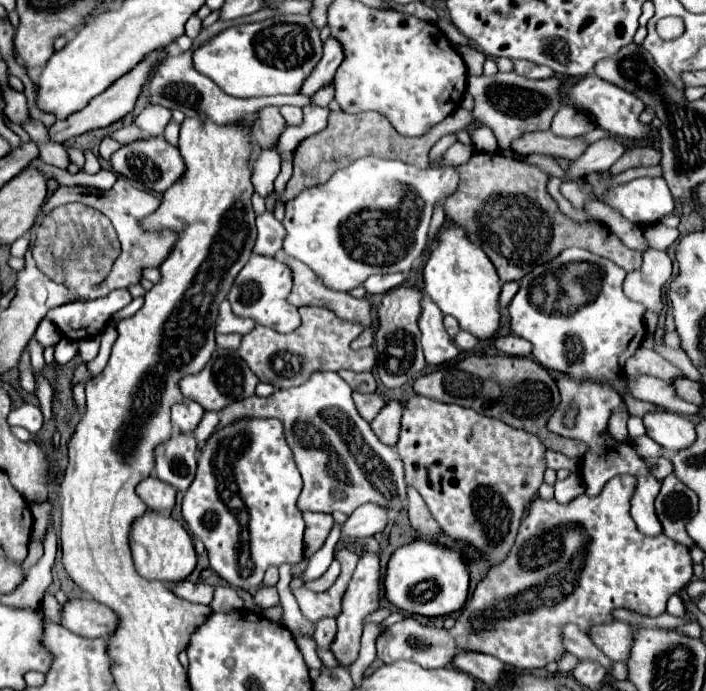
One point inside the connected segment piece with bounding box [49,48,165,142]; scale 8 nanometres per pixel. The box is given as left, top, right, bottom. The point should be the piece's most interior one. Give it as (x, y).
(119, 99)

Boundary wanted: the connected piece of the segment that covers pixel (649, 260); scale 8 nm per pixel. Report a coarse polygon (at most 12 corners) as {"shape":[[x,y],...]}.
{"shape":[[643,252],[629,272],[625,296],[661,312],[661,288],[671,278],[671,258]]}

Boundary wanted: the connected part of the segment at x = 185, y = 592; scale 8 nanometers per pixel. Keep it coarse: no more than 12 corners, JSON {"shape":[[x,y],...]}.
{"shape":[[189,580],[171,582],[169,588],[189,602],[209,604],[213,588]]}

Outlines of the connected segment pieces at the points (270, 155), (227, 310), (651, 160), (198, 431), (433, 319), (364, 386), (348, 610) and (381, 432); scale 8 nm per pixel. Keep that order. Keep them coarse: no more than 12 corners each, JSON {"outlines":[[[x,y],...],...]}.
{"outlines":[[[279,144],[265,148],[253,164],[251,182],[263,200],[281,172]],[[229,300],[221,302],[217,332],[247,334],[255,320],[233,314]],[[643,146],[627,148],[609,168],[619,174],[633,166],[657,166],[661,152]],[[205,412],[194,433],[198,449],[205,446],[219,423],[216,412]],[[421,300],[419,330],[427,364],[457,358],[443,314]],[[337,372],[355,392],[375,392],[371,372]],[[363,554],[331,644],[339,666],[359,656],[363,622],[381,602],[377,554]],[[393,400],[371,422],[377,438],[395,446],[401,402]]]}

